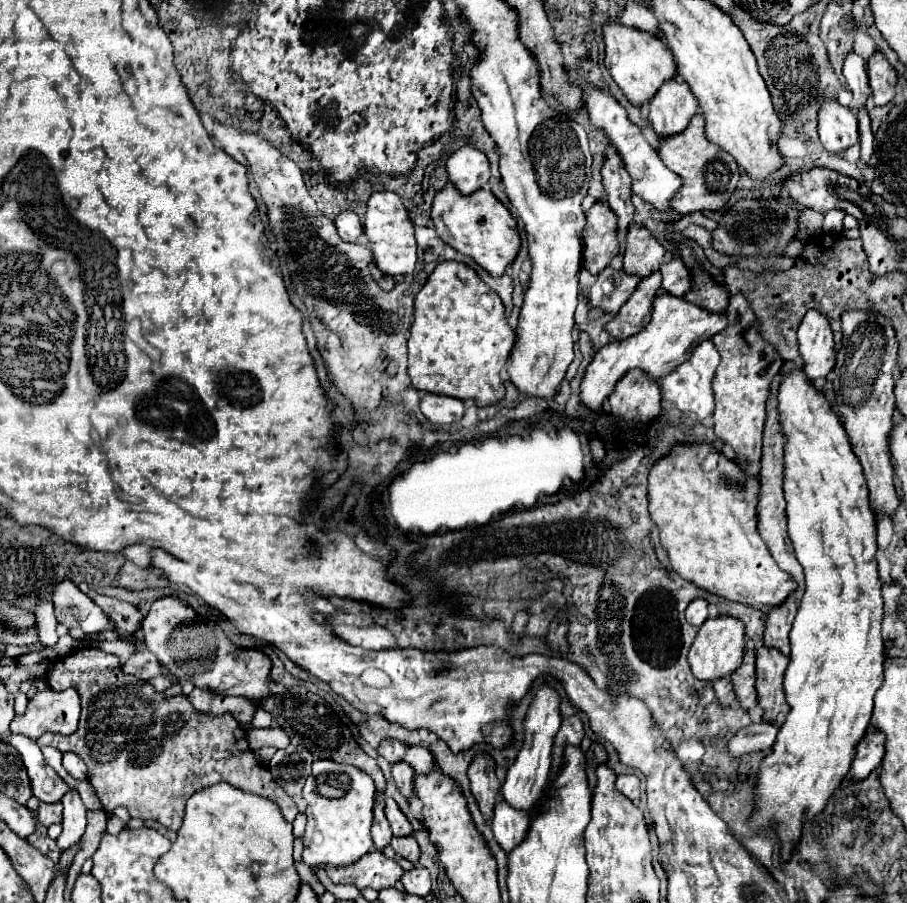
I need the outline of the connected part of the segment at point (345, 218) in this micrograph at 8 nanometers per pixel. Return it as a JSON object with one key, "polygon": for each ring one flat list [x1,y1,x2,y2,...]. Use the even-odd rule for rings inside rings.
{"polygon":[[342,210,336,216,334,224,336,224,336,230,338,230,340,238,344,238,346,242,358,242,358,236,362,234,362,222,354,212]]}

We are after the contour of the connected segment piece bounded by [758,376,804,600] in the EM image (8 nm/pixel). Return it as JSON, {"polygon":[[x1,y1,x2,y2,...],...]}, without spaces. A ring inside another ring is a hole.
{"polygon":[[776,376,772,380,772,388,770,388,770,396,766,402,766,424,764,424,764,448,762,448,762,470,760,470,760,494,758,494,758,530,760,536,764,538,770,554,774,556,774,560,778,562,778,566,782,566,782,570,786,570,798,584,798,588,794,590,794,598,800,600,802,592,804,592,804,576,802,576,802,566,796,560,792,542,788,538,788,530,786,530,786,500,784,500,784,490,782,490,782,450,784,450,784,438,778,426,778,410,776,410,776,394,778,394,778,384,780,384,780,376]]}

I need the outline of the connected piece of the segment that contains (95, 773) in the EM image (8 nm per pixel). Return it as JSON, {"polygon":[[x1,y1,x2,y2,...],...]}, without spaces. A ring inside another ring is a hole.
{"polygon":[[82,648,82,650,72,652,70,656,54,662,52,668,46,672,48,684,52,686,52,690,76,688,80,692,84,708,82,708,78,730,74,734,70,734,70,736,42,734,36,740,38,746,48,744,48,746,58,748,60,752,70,750,86,762,88,782,96,790,104,812,114,812,118,806,124,806,132,818,156,820,170,830,178,830,182,824,182,816,184,816,184,804,194,792,208,788,212,784,218,784,218,782,228,782,228,784,236,786,238,790,258,794,258,796,268,798,274,804,278,804,286,822,292,822,296,818,296,814,298,814,296,804,274,782,268,768,262,766,254,758,254,754,246,742,246,732,232,714,212,716,212,714,198,712,196,708,192,708,192,704,186,700,184,694,164,698,164,694,156,692,144,680,122,674,120,664,122,662,116,656,106,654,98,648]]}

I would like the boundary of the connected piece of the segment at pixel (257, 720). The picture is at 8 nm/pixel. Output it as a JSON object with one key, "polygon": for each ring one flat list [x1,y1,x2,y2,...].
{"polygon":[[256,708,252,728,268,728,268,726,272,726,272,716,270,716,270,714,266,714,266,710]]}

